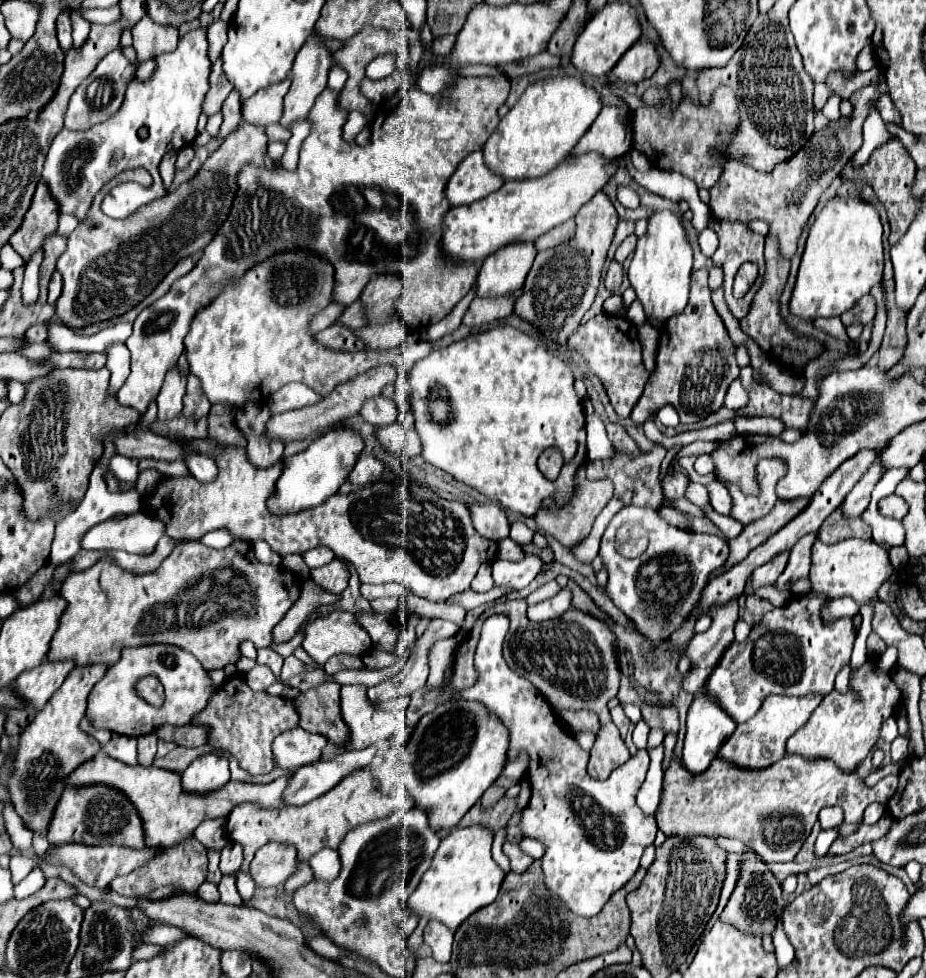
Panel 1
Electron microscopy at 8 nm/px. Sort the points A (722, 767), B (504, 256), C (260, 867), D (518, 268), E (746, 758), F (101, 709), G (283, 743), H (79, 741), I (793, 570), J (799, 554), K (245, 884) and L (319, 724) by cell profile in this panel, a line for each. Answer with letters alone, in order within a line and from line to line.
A
B D
C
E
F
G
H
I J
K
L

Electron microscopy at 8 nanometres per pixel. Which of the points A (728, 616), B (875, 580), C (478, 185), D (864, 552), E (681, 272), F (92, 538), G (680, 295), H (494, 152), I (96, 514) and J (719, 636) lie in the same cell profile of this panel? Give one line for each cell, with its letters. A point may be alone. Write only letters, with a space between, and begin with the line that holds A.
A J
B D
C
E G
F
H
I

